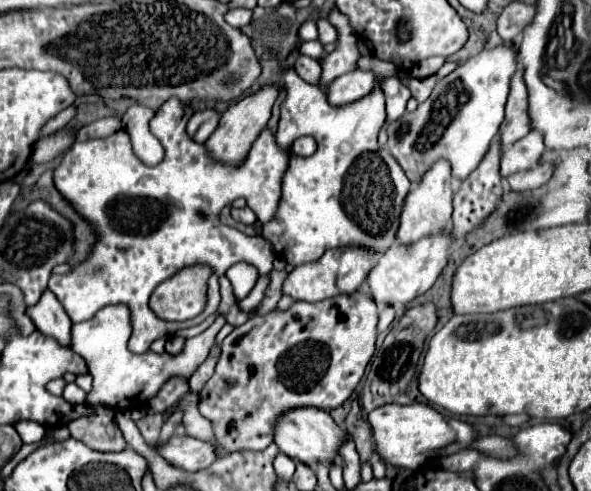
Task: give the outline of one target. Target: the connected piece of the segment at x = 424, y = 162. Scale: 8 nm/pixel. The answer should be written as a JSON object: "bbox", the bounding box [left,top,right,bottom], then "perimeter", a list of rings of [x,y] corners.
{"bbox":[387,41,519,183],"perimeter":[[[517,41],[483,49],[475,57],[459,63],[453,73],[439,79],[429,99],[419,103],[413,113],[405,111],[397,121],[387,121],[389,151],[411,183],[417,183],[441,157],[449,159],[457,181],[465,179],[479,165],[505,119],[509,81],[519,63],[517,49]]]}

